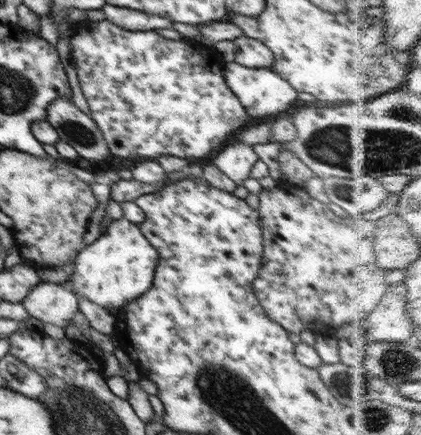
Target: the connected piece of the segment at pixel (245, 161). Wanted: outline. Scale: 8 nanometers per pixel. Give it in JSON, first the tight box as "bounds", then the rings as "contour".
{"bounds":[212,143,258,186],"contour":[[[244,143],[226,144],[212,156],[212,164],[232,179],[236,186],[242,186],[251,177],[253,166],[258,161],[253,147]]]}

